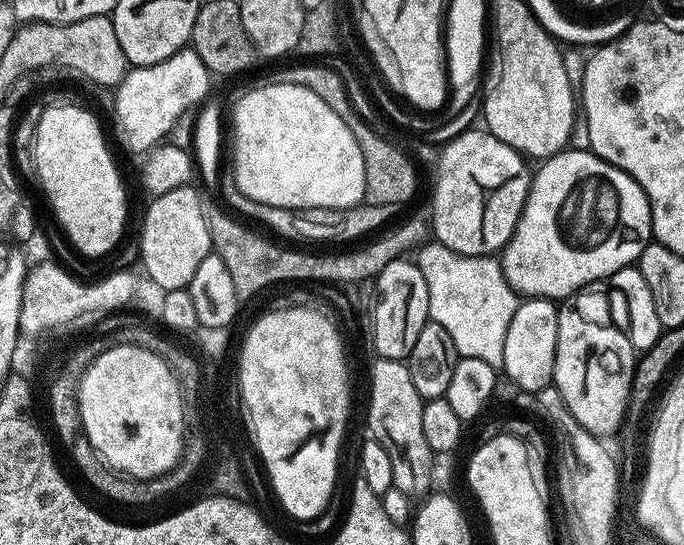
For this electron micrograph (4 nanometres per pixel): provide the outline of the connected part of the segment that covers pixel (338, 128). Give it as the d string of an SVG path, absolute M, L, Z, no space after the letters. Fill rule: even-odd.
M273 82L273 84L264 84L261 88L252 88L236 104L236 109L232 112L232 136L236 139L236 176L234 183L242 190L246 198L254 202L262 202L266 206L275 208L355 208L364 200L364 191L366 190L366 166L362 162L362 150L358 150L358 142L354 134L350 134L350 126L314 94L314 90L306 90L306 86L297 84L282 84Z

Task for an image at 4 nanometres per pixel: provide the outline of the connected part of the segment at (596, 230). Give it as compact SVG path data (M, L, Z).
M572 146L563 152L547 157L541 164L544 165L540 169L535 169L532 185L526 198L526 206L520 215L518 226L507 247L502 250L499 261L504 268L504 277L521 297L560 302L564 297L577 292L579 288L587 288L597 282L607 281L618 270L633 267L639 261L642 250L646 250L646 246L653 243L652 215L650 214L650 202L646 198L642 186L638 182L634 182L634 178L630 178L630 174L618 170L613 164L606 163L600 156L595 156L591 150Z

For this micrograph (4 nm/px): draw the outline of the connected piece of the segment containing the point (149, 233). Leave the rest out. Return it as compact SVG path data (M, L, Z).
M192 186L174 189L170 193L151 197L148 209L144 212L144 225L138 229L140 238L139 263L143 271L165 292L187 289L194 278L202 258L213 251L212 235L208 220L204 217L205 201Z

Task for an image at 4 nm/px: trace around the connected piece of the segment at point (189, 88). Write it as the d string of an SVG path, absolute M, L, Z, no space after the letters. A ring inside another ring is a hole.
M191 47L183 48L178 54L174 54L169 60L158 62L154 66L133 67L124 81L115 87L116 109L116 140L128 152L142 152L148 154L153 148L167 137L168 132L178 122L178 118L184 112L191 112L197 106L204 104L209 99L208 87L214 83L213 77L206 70L202 58L193 52Z

